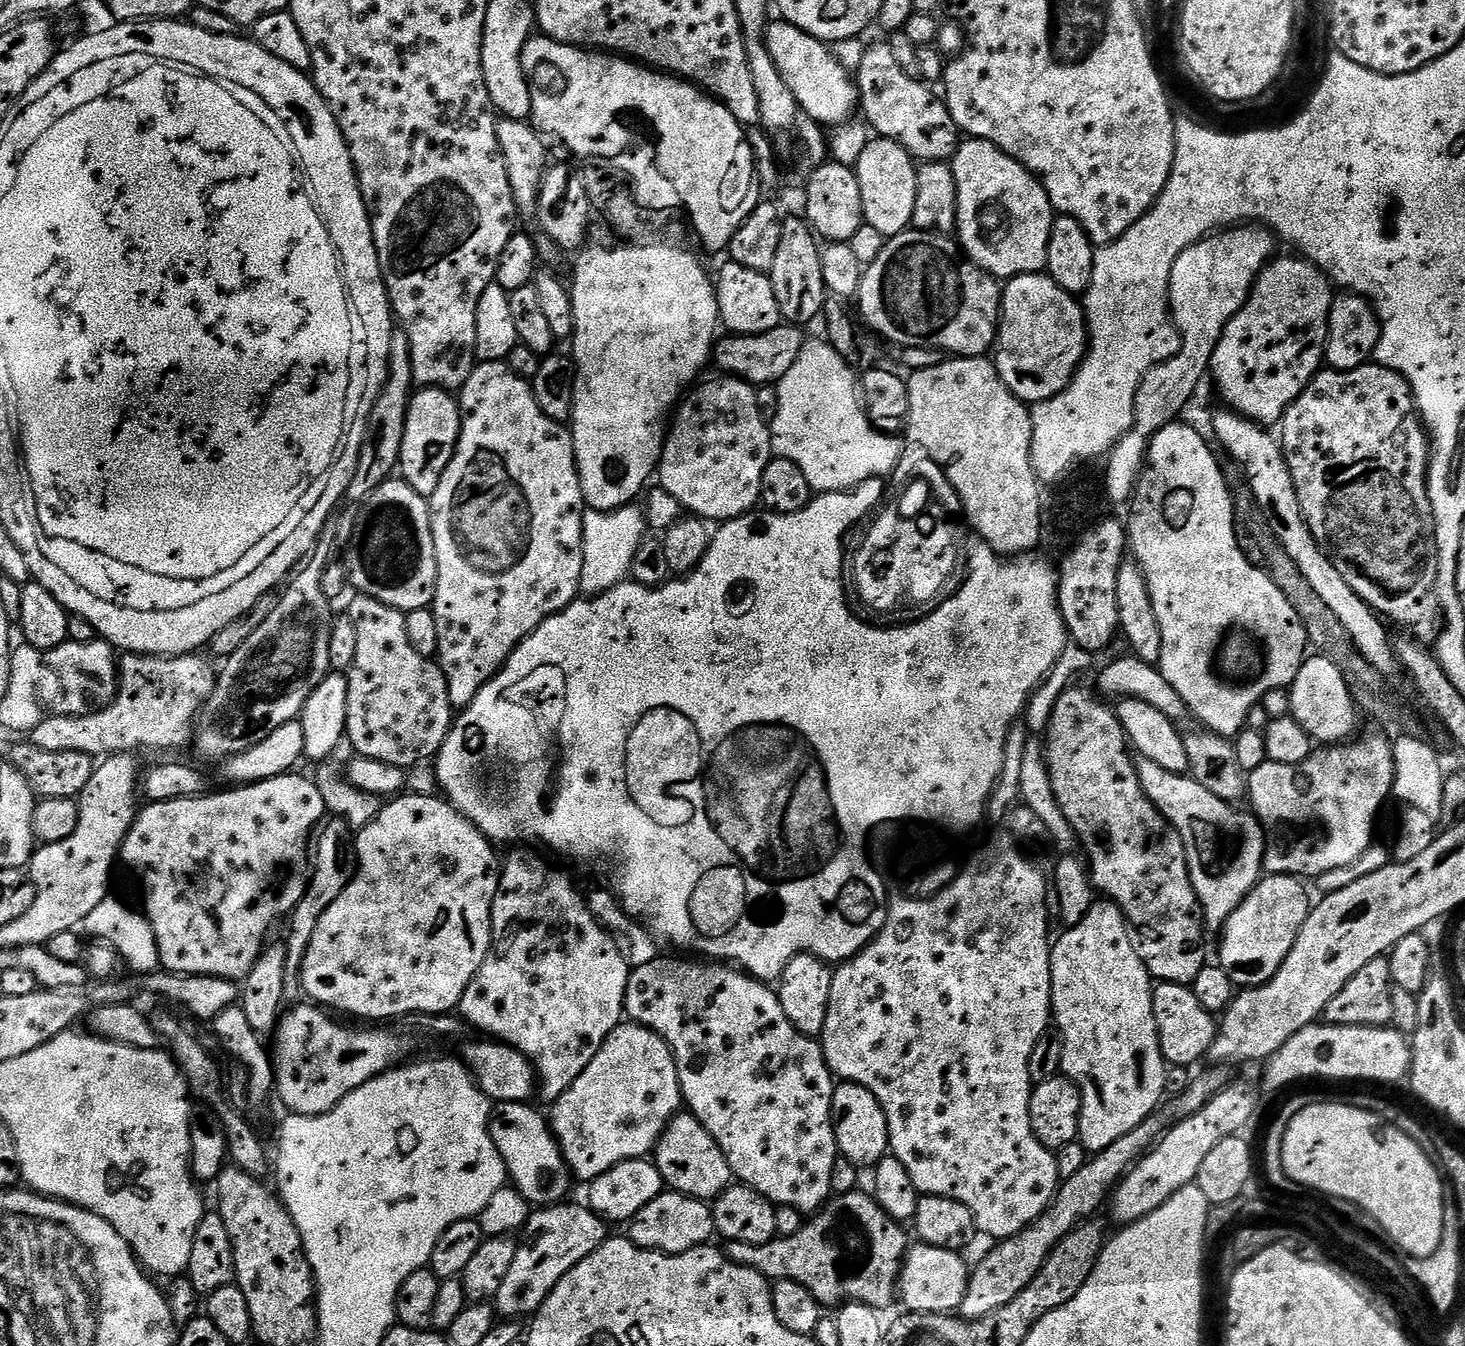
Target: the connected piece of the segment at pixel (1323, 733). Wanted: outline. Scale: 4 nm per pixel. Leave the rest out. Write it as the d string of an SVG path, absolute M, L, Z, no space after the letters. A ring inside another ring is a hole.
M1319 654L1307 657L1289 687L1288 694L1292 718L1303 726L1313 741L1320 744L1337 744L1347 741L1354 734L1352 732L1356 728L1358 706L1346 686L1345 679L1342 678L1341 671L1326 657Z

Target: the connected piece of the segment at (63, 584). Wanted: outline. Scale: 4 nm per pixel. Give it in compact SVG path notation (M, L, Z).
M42 540L42 554L38 554L38 550L30 550L30 554L24 555L29 577L38 572L36 566L44 566L44 562L38 564L42 556L46 560L48 572L60 572L60 576L56 574L48 576L54 580L48 582L47 586L50 586L50 594L54 594L54 598L64 607L64 611L78 618L86 618L86 622L90 622L90 626L94 626L94 630L117 649L142 656L186 656L199 653L203 649L200 648L203 644L204 647L211 645L216 635L227 624L237 623L243 617L240 616L243 612L250 611L259 602L260 596L266 595L287 572L291 573L297 567L292 562L292 556L296 556L296 552L288 552L288 556L280 556L280 560L272 560L272 564L268 564L268 568L264 568L264 572L260 572L260 576L256 576L252 584L244 580L240 588L232 588L232 596L228 596L228 604L224 604L224 600L212 600L212 604L200 604L200 608L191 608L192 612L164 612L164 616L152 616L152 620L144 620L144 616L132 616L132 612L120 612L120 608L112 608L112 604L104 604L99 594L94 594L88 588L80 588L80 580L76 580L76 576L68 576L68 572L64 572L64 568L60 568L60 564L56 564L56 560L48 556L48 552L44 552L44 544L48 544L48 540L46 542Z

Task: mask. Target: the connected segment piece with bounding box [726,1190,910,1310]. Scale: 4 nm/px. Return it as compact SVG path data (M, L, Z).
M860 1191L829 1199L798 1234L781 1236L769 1244L729 1243L727 1255L732 1263L745 1264L773 1281L793 1280L806 1286L821 1306L851 1302L885 1310L892 1300L894 1304L894 1289L910 1243L903 1227L888 1217L879 1202Z

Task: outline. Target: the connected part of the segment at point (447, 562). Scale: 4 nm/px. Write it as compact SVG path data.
M485 360L477 363L470 378L459 389L458 403L464 417L460 426L460 438L456 442L451 459L440 475L438 486L430 497L432 509L432 533L434 534L434 554L438 558L438 582L436 597L432 600L431 613L436 617L438 646L436 656L440 669L448 683L448 693L453 705L468 706L481 686L488 683L515 650L547 616L561 612L566 605L581 595L580 579L584 561L584 514L586 505L582 494L582 482L576 465L576 451L572 445L572 433L561 421L552 420L538 406L531 383L516 373L507 363Z

